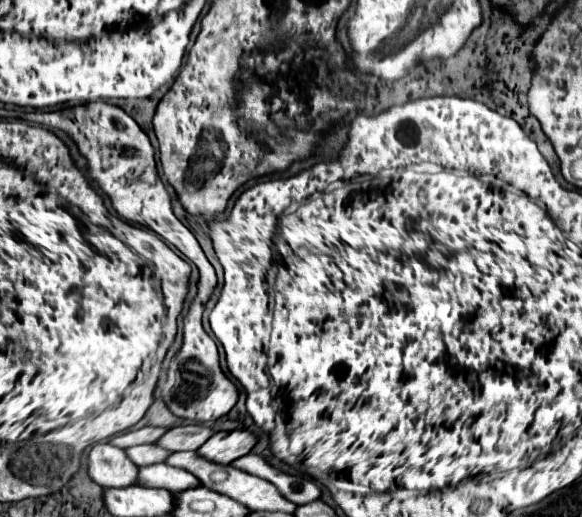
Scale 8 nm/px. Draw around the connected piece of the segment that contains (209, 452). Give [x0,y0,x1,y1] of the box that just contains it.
[198,429,256,465]

